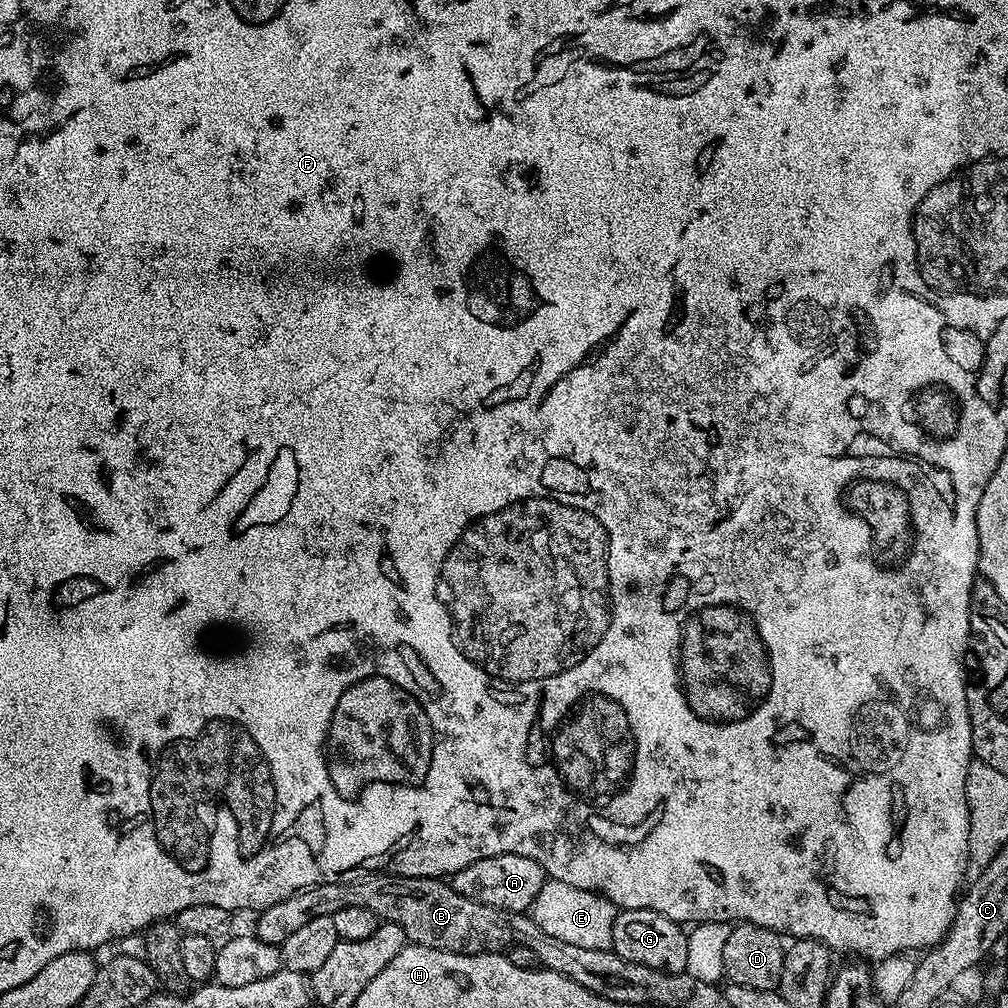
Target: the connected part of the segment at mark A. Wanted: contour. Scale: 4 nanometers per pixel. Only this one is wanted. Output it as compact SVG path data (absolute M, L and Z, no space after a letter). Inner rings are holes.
M498 854L458 870L450 877L450 883L458 894L462 894L462 898L470 898L498 910L527 913L534 898L538 898L538 890L542 890L545 879L544 868L538 866L534 858L522 858L522 854Z

